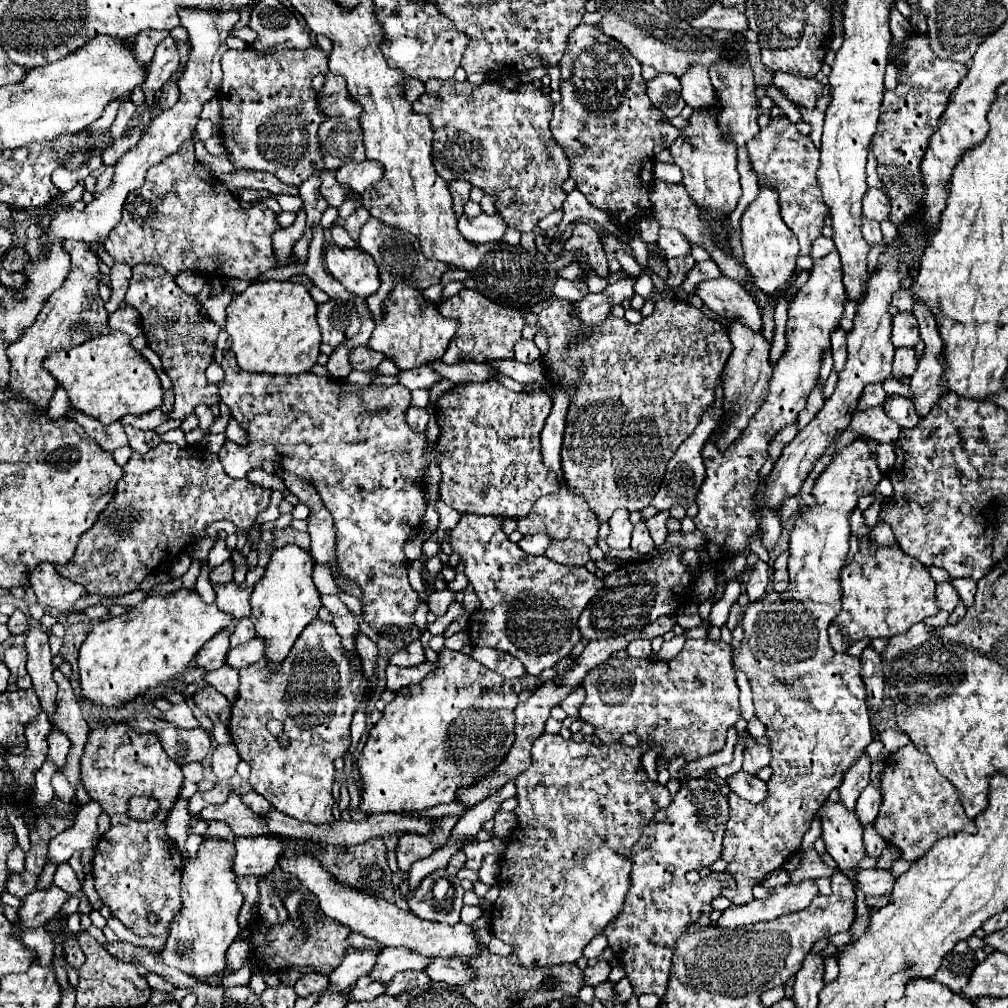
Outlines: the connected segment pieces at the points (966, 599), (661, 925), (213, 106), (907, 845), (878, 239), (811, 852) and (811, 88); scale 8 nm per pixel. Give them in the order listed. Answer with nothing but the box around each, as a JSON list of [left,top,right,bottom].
[[951,578,977,608],[603,776,735,996],[201,98,221,124],[875,744,975,860],[862,217,884,246],[791,818,839,884],[773,74,823,110]]

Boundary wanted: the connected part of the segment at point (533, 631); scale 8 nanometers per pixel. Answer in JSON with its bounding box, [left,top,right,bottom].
[451,514,603,676]

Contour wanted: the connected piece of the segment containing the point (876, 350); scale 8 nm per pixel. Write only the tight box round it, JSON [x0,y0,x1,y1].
[753,246,909,520]

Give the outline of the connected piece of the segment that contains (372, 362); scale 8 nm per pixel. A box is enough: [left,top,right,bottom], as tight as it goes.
[349,346,383,370]

